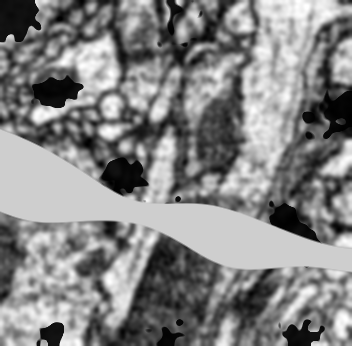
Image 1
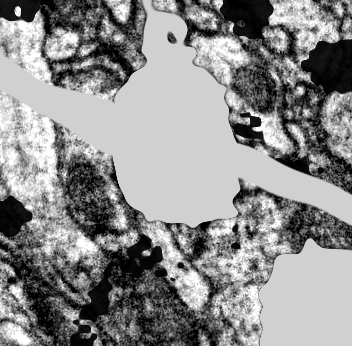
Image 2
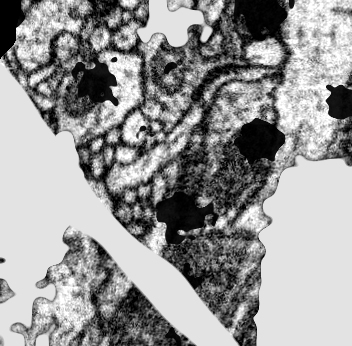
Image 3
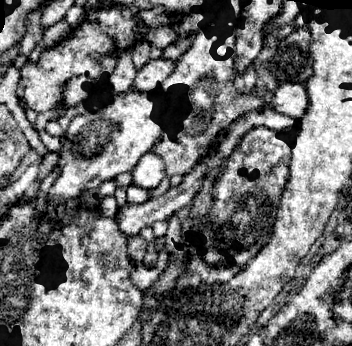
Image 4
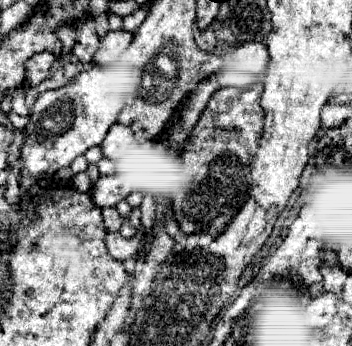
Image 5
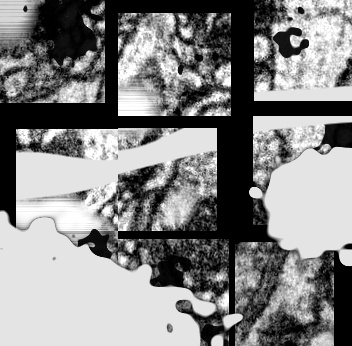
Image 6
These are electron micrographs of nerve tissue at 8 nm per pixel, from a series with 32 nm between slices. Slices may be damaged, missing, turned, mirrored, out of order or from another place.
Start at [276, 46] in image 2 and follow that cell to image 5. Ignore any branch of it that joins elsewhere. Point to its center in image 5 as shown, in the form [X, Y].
[37, 68]

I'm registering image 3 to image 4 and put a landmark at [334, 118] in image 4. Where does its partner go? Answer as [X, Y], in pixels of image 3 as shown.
[314, 58]

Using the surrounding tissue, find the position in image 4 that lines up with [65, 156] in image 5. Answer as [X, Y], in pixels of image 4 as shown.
[93, 180]

